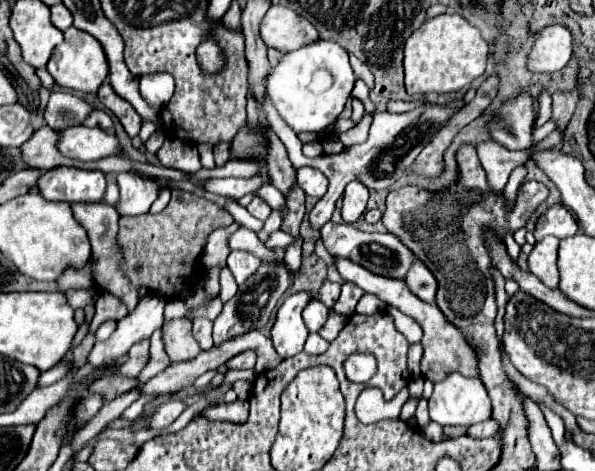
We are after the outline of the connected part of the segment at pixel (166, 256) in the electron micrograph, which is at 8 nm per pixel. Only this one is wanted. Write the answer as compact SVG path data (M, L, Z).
M172 189L172 201L166 205L164 211L156 213L156 215L140 215L140 217L132 217L132 219L120 219L120 231L118 231L118 243L124 249L124 269L126 275L130 277L134 287L148 287L150 293L164 297L164 293L168 297L178 295L184 289L184 283L188 283L196 271L194 267L200 267L200 253L202 247L208 239L208 235L224 225L230 225L234 219L232 215L224 209L218 207L216 203L206 201L204 197L198 197L194 193L186 193L182 189Z

